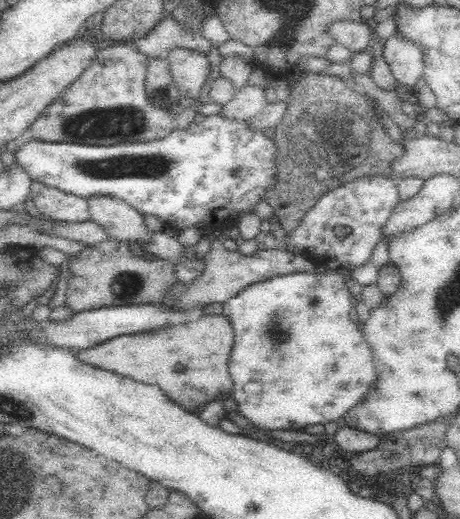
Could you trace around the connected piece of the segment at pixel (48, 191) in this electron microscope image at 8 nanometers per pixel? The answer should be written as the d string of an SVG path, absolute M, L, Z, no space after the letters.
M32 179L29 198L36 210L53 221L85 222L90 220L86 198Z

